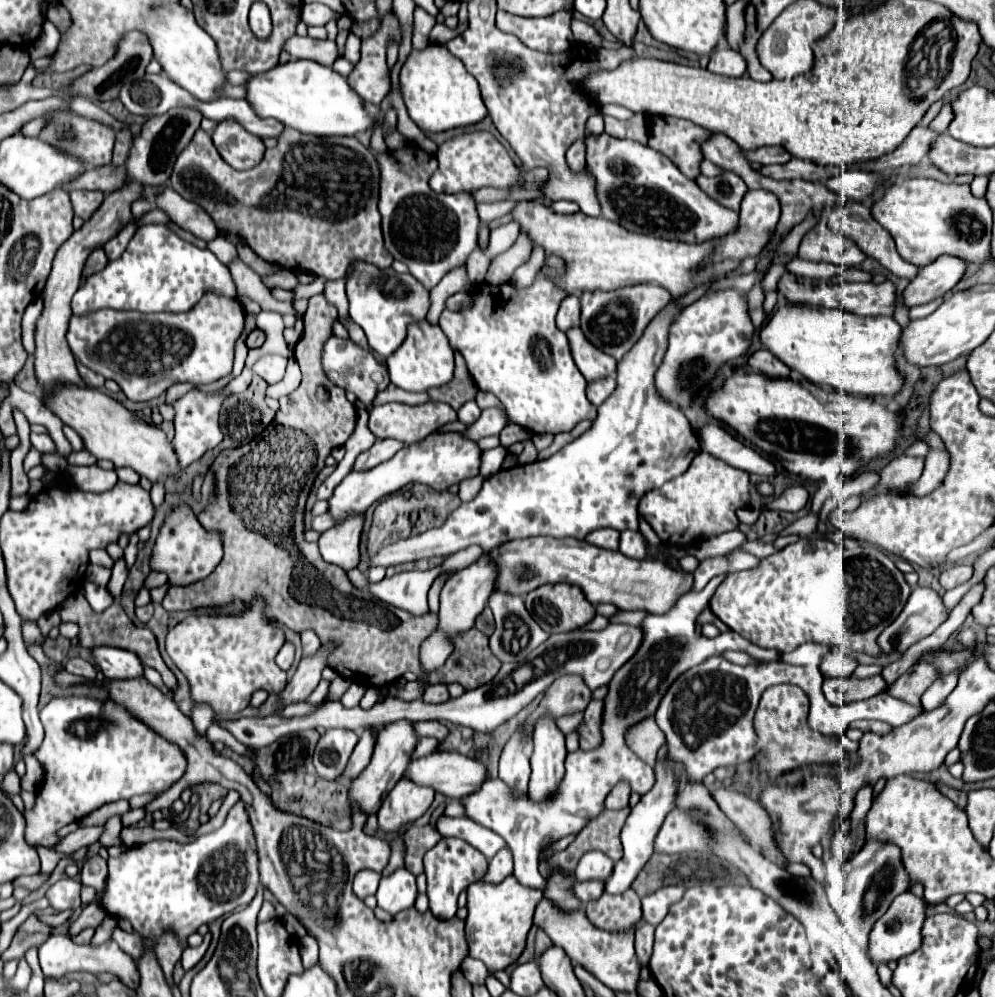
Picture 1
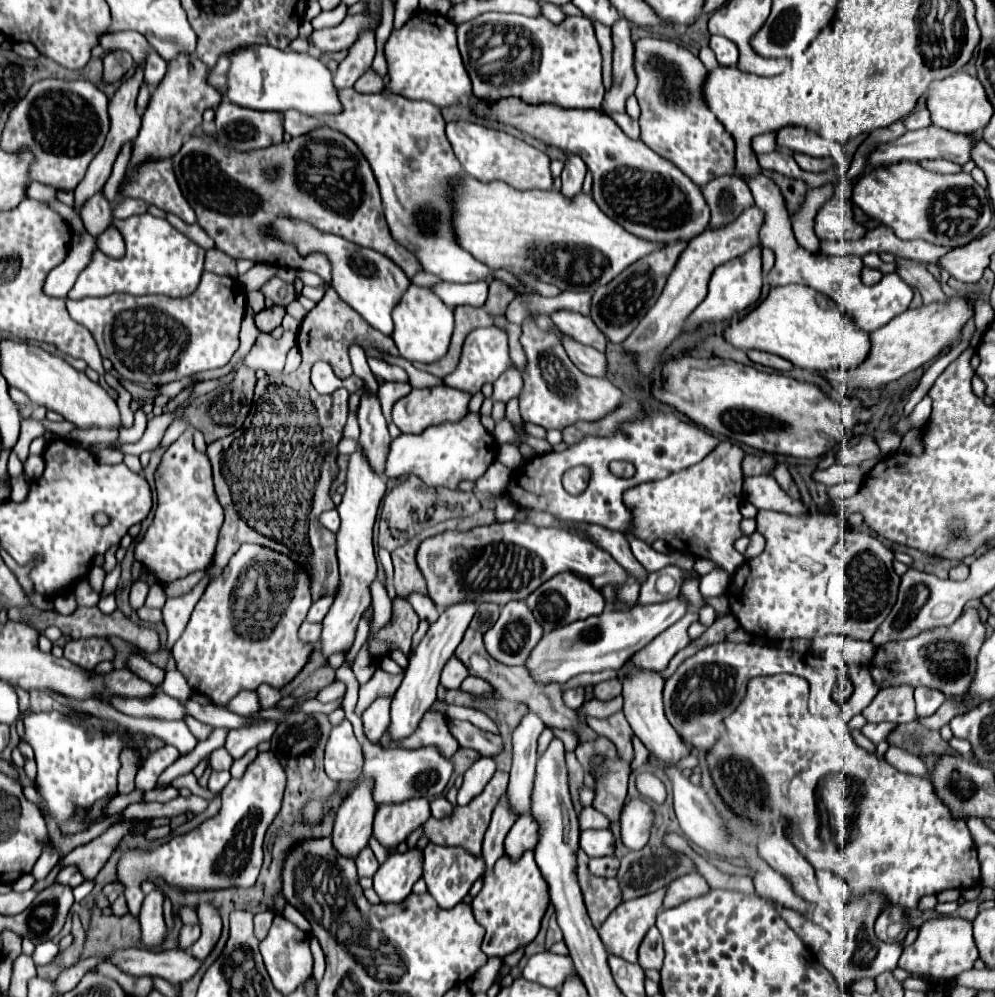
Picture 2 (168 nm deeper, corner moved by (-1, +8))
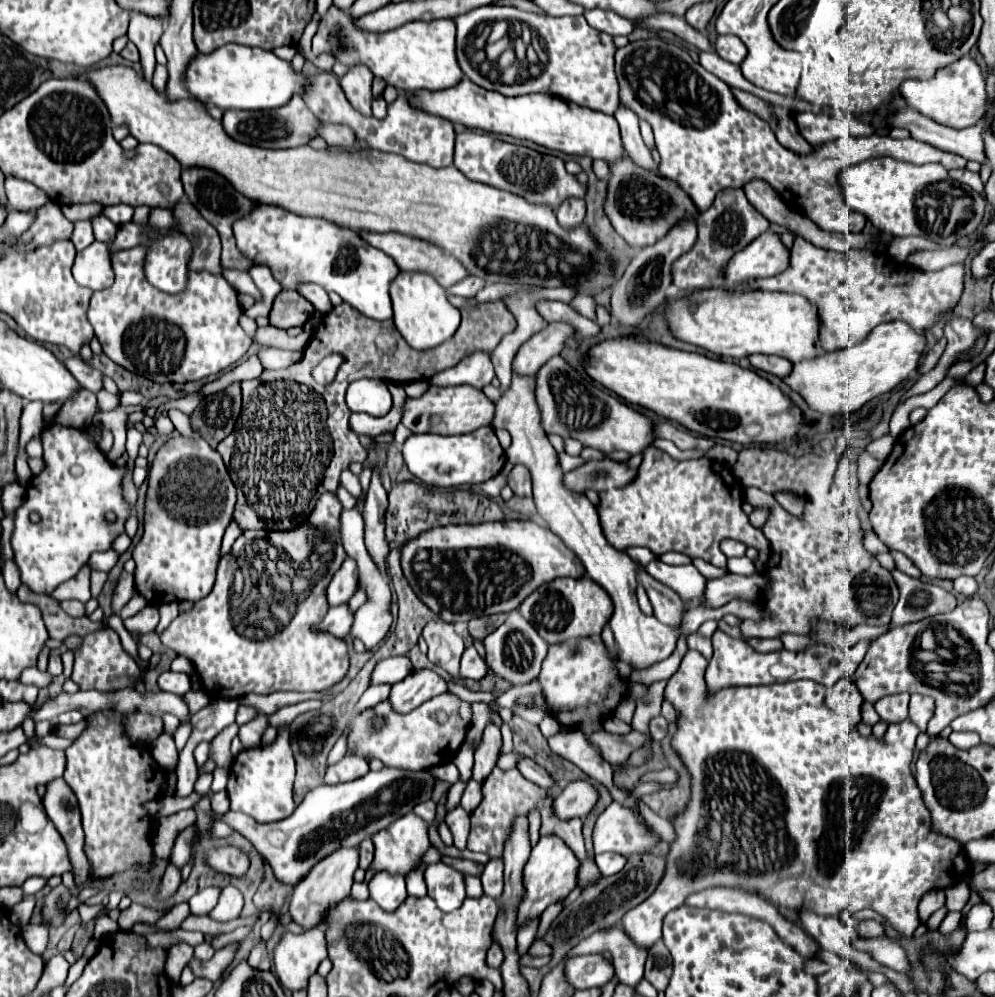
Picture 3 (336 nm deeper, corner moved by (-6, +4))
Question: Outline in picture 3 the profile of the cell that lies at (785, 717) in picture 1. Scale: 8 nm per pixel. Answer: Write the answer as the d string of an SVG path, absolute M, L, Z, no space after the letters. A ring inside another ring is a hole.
M688 650L682 658L680 668L676 670L676 674L668 680L668 686L664 692L664 698L670 700L674 704L674 708L682 714L678 720L678 730L672 738L672 746L678 750L684 764L692 772L692 800L690 800L690 806L674 820L678 838L674 844L670 844L672 850L666 858L668 866L666 866L666 874L664 874L662 882L658 884L656 892L650 898L646 898L640 906L628 910L628 914L624 914L624 918L620 922L620 926L628 934L628 938L632 938L632 942L636 942L636 946L642 946L644 950L648 950L656 940L662 938L662 930L660 930L662 918L670 910L682 906L688 894L710 888L710 886L740 886L744 890L756 888L764 896L768 896L772 902L794 908L798 912L804 906L812 908L816 914L840 914L840 912L844 912L844 908L848 912L872 908L880 916L884 916L898 932L902 932L904 938L912 938L914 930L920 926L918 904L920 904L922 896L930 890L944 890L958 882L966 882L966 878L972 876L972 862L966 856L964 846L960 842L956 842L954 838L948 838L948 836L932 830L930 810L924 806L922 792L916 786L916 778L914 778L910 766L912 766L914 742L916 742L916 736L920 734L918 726L912 724L910 720L902 720L902 722L888 726L888 730L884 734L884 742L878 742L874 736L862 738L858 734L856 726L852 726L848 720L840 718L838 714L834 714L832 710L826 708L824 686L820 686L812 680L796 680L796 682L782 682L782 684L768 684L768 686L724 688L716 696L708 698L704 694L706 692L706 686L704 686L706 666L708 666L708 660L700 652Z

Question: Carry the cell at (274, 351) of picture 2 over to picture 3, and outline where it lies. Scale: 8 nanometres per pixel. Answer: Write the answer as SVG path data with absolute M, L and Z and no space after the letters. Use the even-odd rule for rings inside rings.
M262 348L258 352L258 358L262 362L264 368L268 370L282 370L286 366L292 366L294 362L298 362L302 358L300 352L292 352L292 350L278 350L278 348Z

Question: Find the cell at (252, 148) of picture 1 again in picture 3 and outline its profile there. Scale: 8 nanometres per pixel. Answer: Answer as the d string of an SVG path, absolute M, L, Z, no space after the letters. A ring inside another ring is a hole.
M294 96L286 106L276 108L276 110L226 110L222 124L224 130L230 138L234 138L236 142L244 142L244 144L254 144L254 146L262 146L262 148L296 148L302 144L308 144L310 138L316 136L316 128L318 128L318 120L314 118L314 114L308 110L306 104L302 104L304 100L300 96Z

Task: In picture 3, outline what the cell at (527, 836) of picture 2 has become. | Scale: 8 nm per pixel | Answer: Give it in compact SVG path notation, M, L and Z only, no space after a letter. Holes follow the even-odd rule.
M572 782L554 798L552 812L558 820L584 818L596 804L598 794L588 782Z

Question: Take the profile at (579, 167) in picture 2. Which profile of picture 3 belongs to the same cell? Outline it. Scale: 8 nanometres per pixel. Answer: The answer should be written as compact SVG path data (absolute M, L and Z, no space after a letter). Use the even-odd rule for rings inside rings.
M568 198L568 200L564 200L562 206L556 210L556 216L558 216L558 222L564 228L578 226L584 220L584 216L586 216L584 198Z

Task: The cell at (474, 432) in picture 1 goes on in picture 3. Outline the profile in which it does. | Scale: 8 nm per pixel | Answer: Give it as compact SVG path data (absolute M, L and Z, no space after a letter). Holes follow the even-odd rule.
M554 322L542 332L534 334L528 342L520 346L512 362L512 372L520 376L534 376L548 358L552 358L554 354L560 354L564 340L572 334L574 334L574 328L562 322Z

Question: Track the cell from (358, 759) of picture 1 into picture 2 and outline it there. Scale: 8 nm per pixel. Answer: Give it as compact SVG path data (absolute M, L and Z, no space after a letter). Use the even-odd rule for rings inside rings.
M391 696L389 698L377 698L365 712L363 712L363 726L365 726L365 736L371 742L379 742L379 738L383 736L383 732L387 730L391 716Z

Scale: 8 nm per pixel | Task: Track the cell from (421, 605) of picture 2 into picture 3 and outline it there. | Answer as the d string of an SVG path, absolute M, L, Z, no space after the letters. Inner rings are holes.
M434 620L424 626L422 632L426 644L428 644L428 658L432 664L438 664L444 668L450 676L458 676L458 664L460 656L464 652L463 639L454 632L453 624L444 620Z

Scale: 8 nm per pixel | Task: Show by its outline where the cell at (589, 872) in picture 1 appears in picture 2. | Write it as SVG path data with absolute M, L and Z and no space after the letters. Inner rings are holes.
M611 828L605 830L583 830L579 838L579 846L589 854L589 858L597 856L613 856L615 846L617 846L617 836L613 834Z

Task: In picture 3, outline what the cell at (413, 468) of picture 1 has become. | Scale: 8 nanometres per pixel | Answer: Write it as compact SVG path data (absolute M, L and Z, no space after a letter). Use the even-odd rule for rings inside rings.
M482 426L470 434L460 436L412 434L402 446L402 456L404 464L418 480L438 488L460 488L466 484L480 484L496 476L506 462L506 454L490 426Z

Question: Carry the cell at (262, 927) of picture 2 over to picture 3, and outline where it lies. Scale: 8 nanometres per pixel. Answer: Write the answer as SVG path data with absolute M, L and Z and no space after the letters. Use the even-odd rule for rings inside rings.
M260 940L254 944L250 956L248 956L248 964L252 968L260 968L260 970L270 970L270 954L266 948L266 940Z

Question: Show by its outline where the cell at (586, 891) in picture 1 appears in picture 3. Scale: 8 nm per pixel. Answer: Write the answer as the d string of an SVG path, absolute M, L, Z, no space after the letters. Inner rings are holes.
M598 854L596 864L598 864L598 868L604 876L612 876L612 874L618 874L624 868L626 858L620 856L620 854Z

